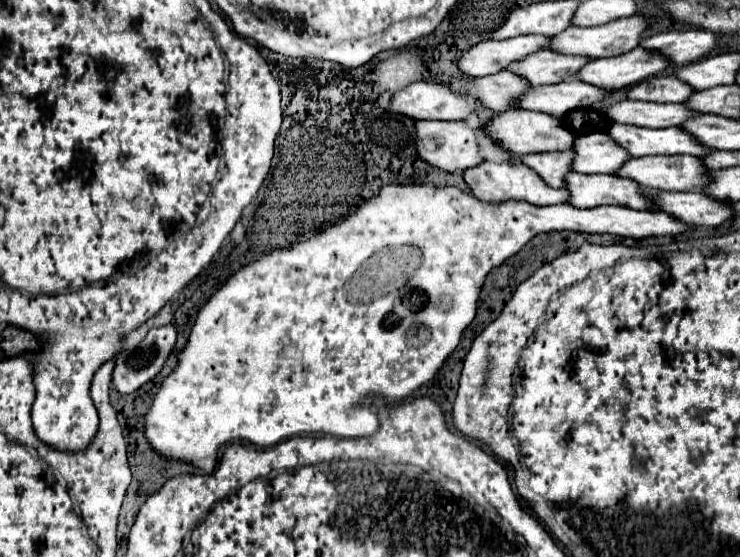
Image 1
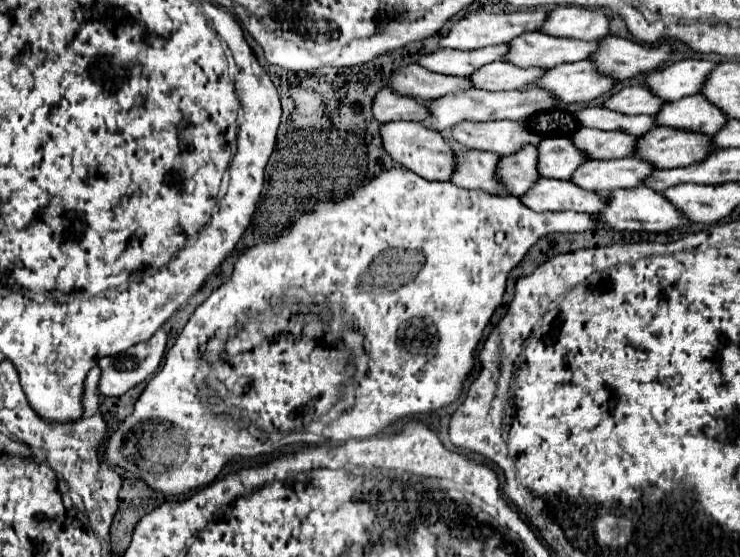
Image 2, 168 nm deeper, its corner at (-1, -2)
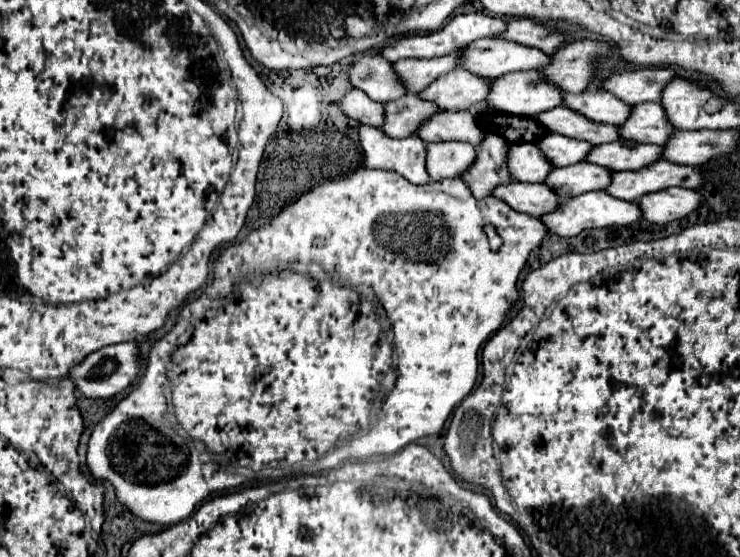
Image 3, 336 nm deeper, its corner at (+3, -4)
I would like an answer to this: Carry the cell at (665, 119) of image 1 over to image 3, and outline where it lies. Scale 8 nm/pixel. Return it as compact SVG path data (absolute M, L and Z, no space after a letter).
M566 105L554 107L552 111L544 111L544 115L538 115L540 123L548 127L552 133L568 135L574 139L584 139L594 145L612 143L620 139L620 125L608 125L608 123L596 123L576 111L572 111Z

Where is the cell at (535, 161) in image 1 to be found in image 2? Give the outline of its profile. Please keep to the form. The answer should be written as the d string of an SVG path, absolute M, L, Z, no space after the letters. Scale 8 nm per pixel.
M524 145L520 151L500 157L500 165L496 165L496 177L504 181L504 189L508 189L510 195L520 197L538 179L536 163L538 163L536 147Z

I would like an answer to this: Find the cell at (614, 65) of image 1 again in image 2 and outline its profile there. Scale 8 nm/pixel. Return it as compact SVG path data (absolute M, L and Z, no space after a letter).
M578 61L548 69L544 77L540 77L540 81L530 87L538 87L552 93L552 97L558 99L560 105L570 105L588 103L600 97L602 93L608 93L612 85L614 81L600 75L590 61Z

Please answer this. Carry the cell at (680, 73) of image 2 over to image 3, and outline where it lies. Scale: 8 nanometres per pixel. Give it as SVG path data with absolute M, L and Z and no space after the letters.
M670 67L658 69L638 69L616 73L604 81L604 89L612 91L618 99L628 101L628 105L660 101L664 87L676 77L676 71Z

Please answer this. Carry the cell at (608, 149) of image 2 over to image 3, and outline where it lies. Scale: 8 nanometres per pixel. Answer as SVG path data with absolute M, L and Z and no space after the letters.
M548 133L538 143L538 147L548 155L548 159L552 159L554 167L566 167L566 165L574 165L574 163L584 161L594 145L586 143L582 139L572 139L572 137L558 135L558 133Z

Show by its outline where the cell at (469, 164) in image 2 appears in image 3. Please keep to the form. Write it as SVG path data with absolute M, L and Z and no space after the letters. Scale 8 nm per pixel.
M430 143L428 145L428 175L432 175L432 181L442 179L454 179L462 177L476 161L476 149L470 143Z

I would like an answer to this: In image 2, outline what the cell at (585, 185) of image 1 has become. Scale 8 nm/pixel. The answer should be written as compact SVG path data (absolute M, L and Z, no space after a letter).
M540 179L520 201L532 211L576 211L576 213L598 213L604 207L604 197L594 191L586 191L570 181Z

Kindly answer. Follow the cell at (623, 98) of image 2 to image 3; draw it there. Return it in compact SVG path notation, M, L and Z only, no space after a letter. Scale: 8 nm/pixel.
M604 89L584 91L580 95L566 93L564 105L572 107L574 111L580 111L582 115L588 115L588 119L598 121L598 123L622 125L632 115L632 105L624 103L622 99L614 97L612 93Z

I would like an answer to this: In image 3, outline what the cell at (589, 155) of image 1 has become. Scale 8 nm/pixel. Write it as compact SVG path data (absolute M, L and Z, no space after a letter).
M522 143L510 147L508 169L516 181L540 183L550 175L554 167L536 143Z

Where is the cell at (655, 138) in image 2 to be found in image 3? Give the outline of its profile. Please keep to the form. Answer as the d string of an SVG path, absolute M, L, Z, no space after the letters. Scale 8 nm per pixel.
M620 139L616 143L594 147L592 155L588 155L588 161L600 163L602 167L610 167L612 171L640 171L660 161L662 153L664 153L664 147L660 145L630 143Z

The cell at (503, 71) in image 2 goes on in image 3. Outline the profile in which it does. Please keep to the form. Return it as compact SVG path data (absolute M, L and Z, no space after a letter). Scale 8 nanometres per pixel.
M456 69L448 75L442 75L436 79L436 83L428 85L420 97L428 101L436 101L436 105L444 109L468 109L476 103L486 101L490 93L492 81L486 77L480 77L476 73L470 73L466 69Z

